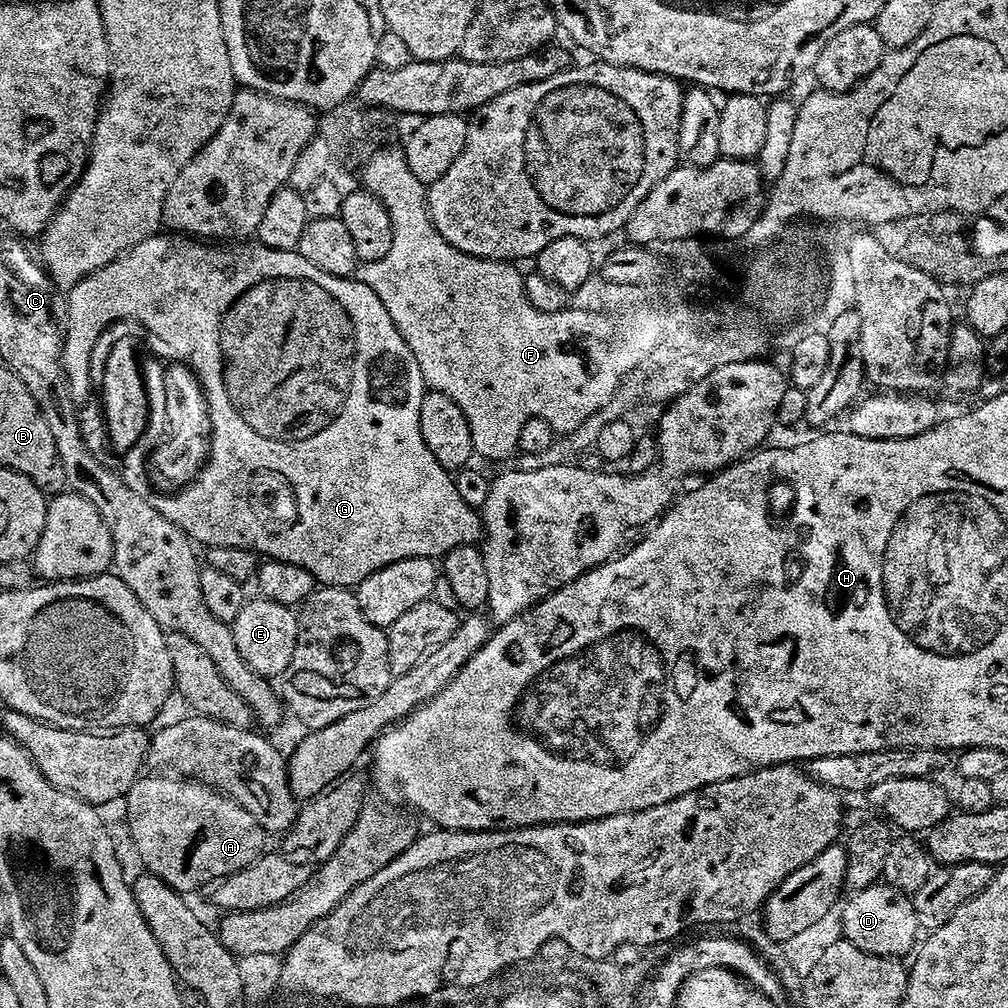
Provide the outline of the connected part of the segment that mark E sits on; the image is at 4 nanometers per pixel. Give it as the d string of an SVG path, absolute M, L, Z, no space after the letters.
M265 598L257 599L249 599L242 614L238 614L238 618L230 626L234 634L234 642L238 646L238 654L242 654L244 661L259 676L279 678L286 670L286 666L290 666L290 662L298 656L296 647L300 629L298 616L291 607Z

